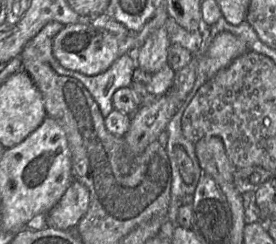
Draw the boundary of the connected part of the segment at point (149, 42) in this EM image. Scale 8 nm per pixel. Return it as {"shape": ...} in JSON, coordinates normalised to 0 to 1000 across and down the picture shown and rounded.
{"shape":[[[594,111],[562,123],[482,221],[500,279],[536,299],[562,299],[609,262],[609,209],[620,184]]]}

